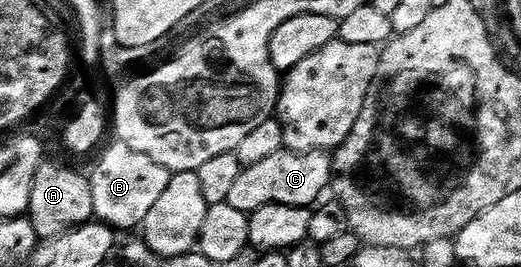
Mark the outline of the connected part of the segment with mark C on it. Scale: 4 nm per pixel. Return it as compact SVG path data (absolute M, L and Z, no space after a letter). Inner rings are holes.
M283 147L275 151L275 155L267 155L267 159L259 159L259 163L244 166L239 179L235 179L231 191L227 191L225 201L231 203L231 207L246 214L272 201L309 207L318 200L316 197L324 189L326 192L330 181L331 157L328 152L316 149L306 153L294 153L292 149Z

